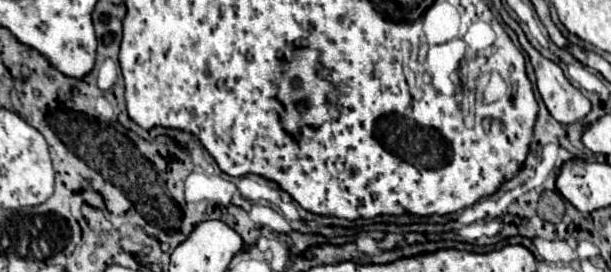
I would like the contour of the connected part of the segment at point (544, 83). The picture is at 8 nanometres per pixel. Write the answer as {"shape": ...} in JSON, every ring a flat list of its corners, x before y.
{"shape":[[522,37,522,47,526,49,530,63,534,67,536,73,536,87,538,93,546,105,546,109,550,111,550,115,568,125,574,123,578,119,582,119,584,115,590,113,590,101,582,95,580,89,576,89,564,75,564,71,550,59,542,57,530,43,526,37]]}

